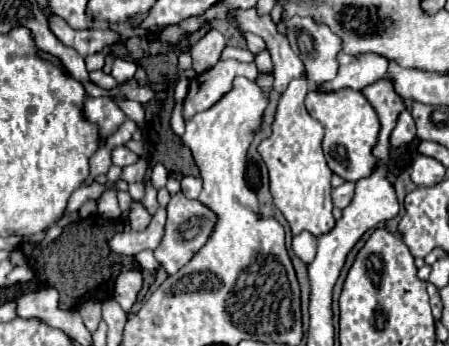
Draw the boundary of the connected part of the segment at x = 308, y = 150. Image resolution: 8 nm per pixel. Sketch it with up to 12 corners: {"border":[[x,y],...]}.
{"border":[[311,85],[283,91],[257,151],[293,235],[333,229]]}

